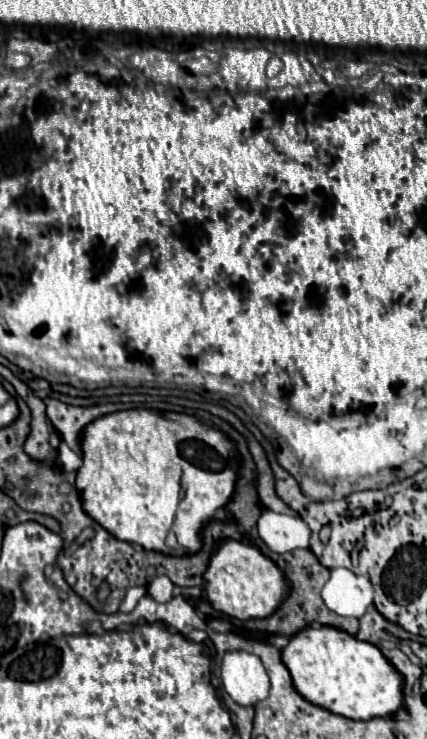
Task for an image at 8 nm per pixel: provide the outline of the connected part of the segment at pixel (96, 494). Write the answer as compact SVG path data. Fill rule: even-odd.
M128 409L116 411L110 415L104 415L100 419L94 419L80 431L80 451L82 451L82 465L76 469L76 489L82 497L82 509L88 517L92 517L98 525L102 525L112 537L142 545L144 549L160 551L164 555L192 555L192 551L198 551L202 547L200 529L204 523L208 523L218 507L224 507L234 491L236 471L240 467L240 453L236 451L234 443L226 439L220 431L208 429L198 419L184 415L184 413L172 413L172 411L148 411L148 409Z

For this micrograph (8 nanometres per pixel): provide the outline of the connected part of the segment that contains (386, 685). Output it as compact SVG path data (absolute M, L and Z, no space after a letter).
M306 627L290 637L282 661L292 675L294 689L310 703L348 719L392 715L402 707L402 675L372 643L358 641L336 627Z

